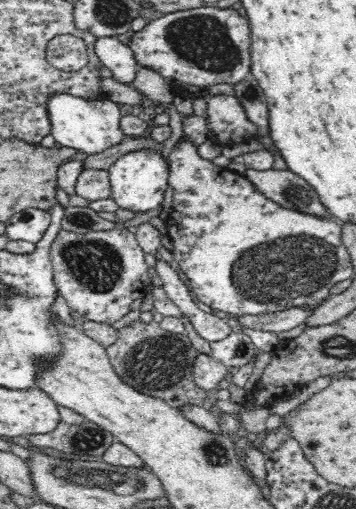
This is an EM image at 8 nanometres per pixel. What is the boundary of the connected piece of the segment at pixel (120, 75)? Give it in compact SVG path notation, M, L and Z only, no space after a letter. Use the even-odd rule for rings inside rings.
M100 37L94 44L94 52L102 66L109 68L114 80L128 85L134 80L138 68L127 44L120 43L115 37Z

